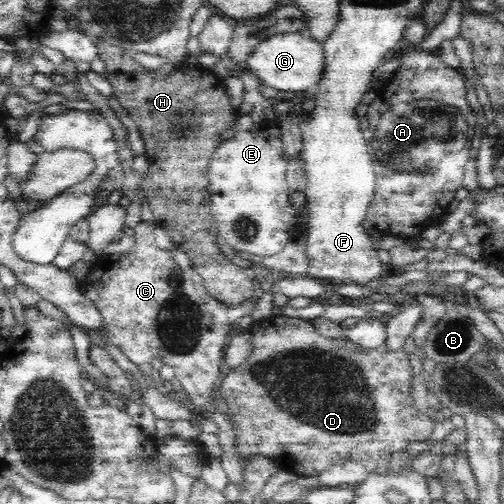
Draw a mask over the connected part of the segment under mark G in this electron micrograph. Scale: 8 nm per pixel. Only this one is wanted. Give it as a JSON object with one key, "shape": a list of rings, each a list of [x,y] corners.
{"shape":[[[286,32],[270,36],[262,44],[258,44],[254,55],[248,60],[247,66],[254,71],[266,86],[288,92],[315,90],[326,68],[323,43],[301,33]]]}

